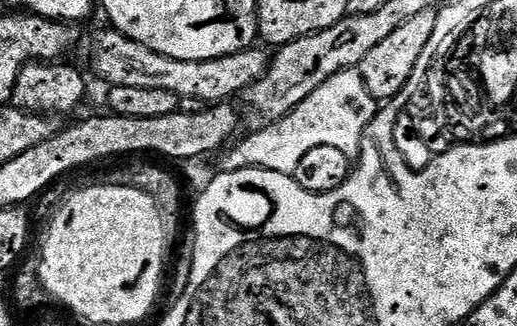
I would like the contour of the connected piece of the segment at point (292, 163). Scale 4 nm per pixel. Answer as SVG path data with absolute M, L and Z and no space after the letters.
M356 68L330 72L329 77L285 116L282 121L268 124L259 135L245 141L237 150L226 155L219 166L220 172L240 169L266 169L280 173L295 171L303 155L315 147L339 147L343 155L353 159L360 154L361 140L371 119L379 112L379 102L367 91Z

